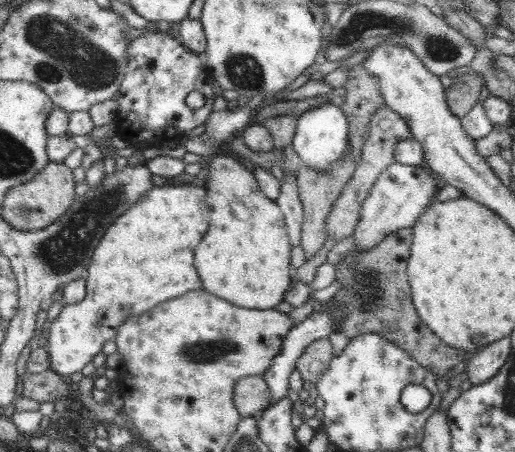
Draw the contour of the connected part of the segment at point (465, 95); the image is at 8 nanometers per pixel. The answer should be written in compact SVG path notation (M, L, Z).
M471 70L460 77L451 88L446 88L446 102L449 111L459 119L464 118L479 99L483 79Z

